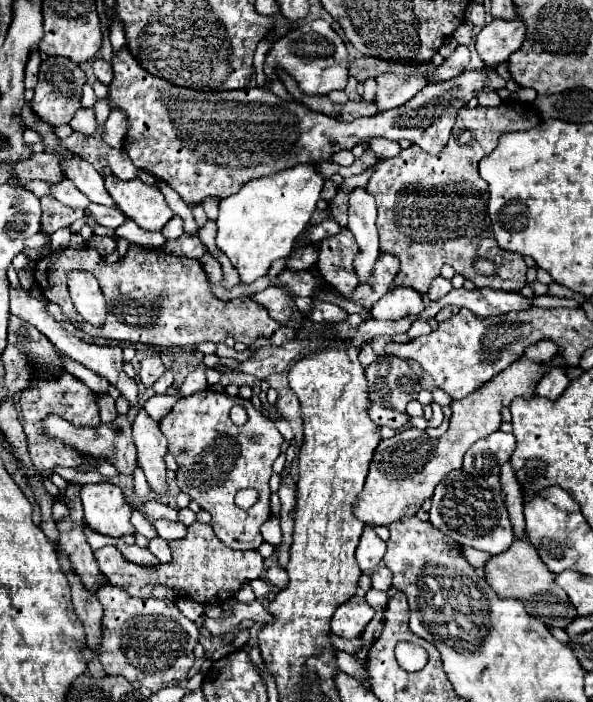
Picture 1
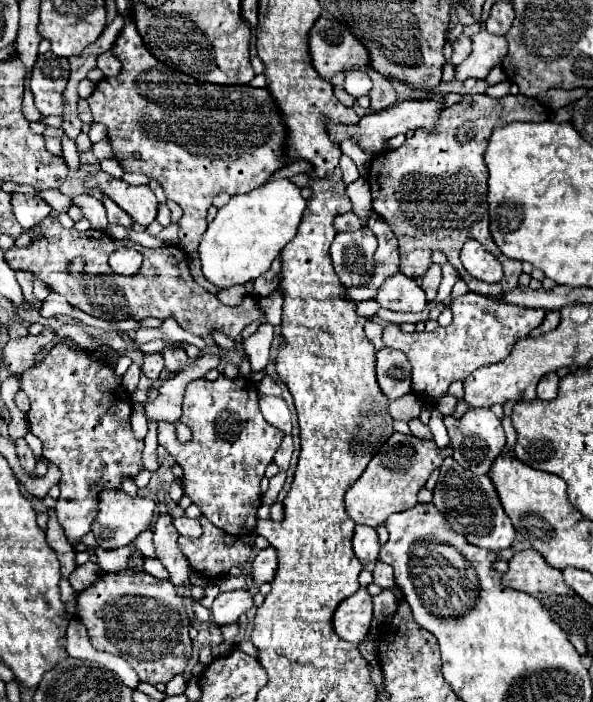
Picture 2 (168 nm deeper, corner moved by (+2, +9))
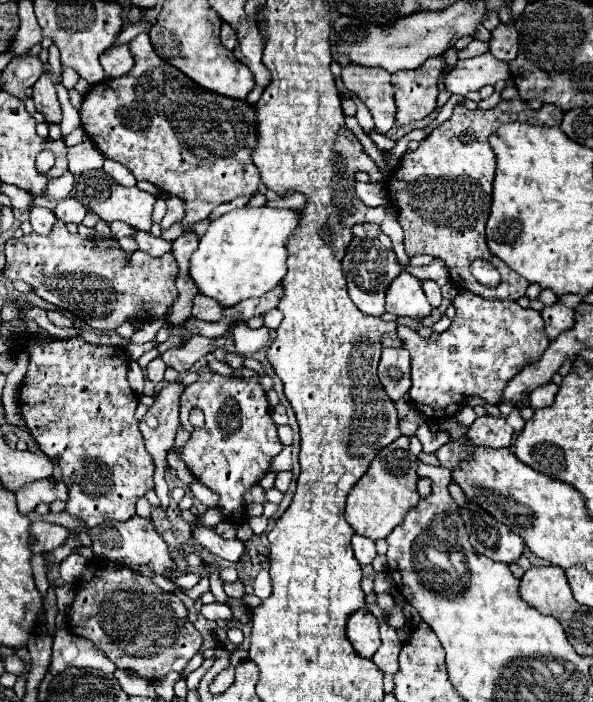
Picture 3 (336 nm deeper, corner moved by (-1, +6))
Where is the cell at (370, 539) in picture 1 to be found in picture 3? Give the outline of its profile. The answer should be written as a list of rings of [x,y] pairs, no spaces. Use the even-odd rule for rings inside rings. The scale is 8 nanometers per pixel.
[[[353,535],[351,539],[351,549],[355,553],[355,559],[361,563],[361,565],[369,565],[377,551],[375,551],[375,541],[367,539],[367,537],[359,537],[359,535]]]

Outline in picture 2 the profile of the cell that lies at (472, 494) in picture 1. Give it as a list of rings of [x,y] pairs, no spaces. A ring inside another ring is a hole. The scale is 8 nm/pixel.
[[[454,458],[444,460],[440,466],[440,476],[434,488],[434,500],[432,504],[436,510],[446,518],[446,522],[452,526],[452,530],[466,536],[468,542],[498,552],[504,548],[510,548],[514,540],[514,526],[504,512],[498,492],[488,476],[478,476],[466,468],[462,468]]]

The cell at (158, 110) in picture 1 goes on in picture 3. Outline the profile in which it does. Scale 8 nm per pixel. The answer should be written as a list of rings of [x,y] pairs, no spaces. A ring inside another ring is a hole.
[[[139,33],[131,43],[131,51],[135,53],[135,67],[119,77],[107,79],[93,85],[79,109],[81,127],[89,135],[89,139],[101,149],[107,159],[123,163],[137,181],[149,181],[163,189],[163,193],[177,195],[185,201],[185,221],[183,227],[191,233],[191,225],[209,217],[209,213],[227,201],[233,201],[241,195],[253,195],[261,183],[261,175],[251,163],[251,151],[257,143],[255,123],[249,119],[255,117],[255,107],[245,101],[235,101],[227,97],[231,107],[207,107],[207,95],[203,95],[203,87],[183,75],[179,69],[163,61],[151,47],[149,35]]]

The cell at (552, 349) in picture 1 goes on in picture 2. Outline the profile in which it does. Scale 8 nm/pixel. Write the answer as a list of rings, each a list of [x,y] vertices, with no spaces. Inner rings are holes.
[[[554,310],[554,312],[546,312],[544,322],[542,322],[538,328],[534,328],[534,330],[530,332],[530,338],[538,338],[538,336],[542,336],[542,334],[554,330],[554,328],[558,326],[558,322],[560,322],[560,312],[558,312],[558,310]]]

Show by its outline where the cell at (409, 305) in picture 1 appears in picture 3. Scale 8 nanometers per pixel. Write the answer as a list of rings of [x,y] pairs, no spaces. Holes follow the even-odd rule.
[[[403,271],[387,289],[385,309],[393,315],[407,315],[413,319],[423,319],[431,313],[431,305],[423,295],[421,281]]]

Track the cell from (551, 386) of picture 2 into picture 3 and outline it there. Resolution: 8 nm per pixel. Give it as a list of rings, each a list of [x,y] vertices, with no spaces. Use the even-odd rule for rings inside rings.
[[[545,383],[543,387],[537,387],[535,391],[531,391],[529,395],[529,405],[533,409],[541,409],[541,407],[549,407],[553,405],[555,401],[555,395],[557,395],[557,385],[555,383]]]

